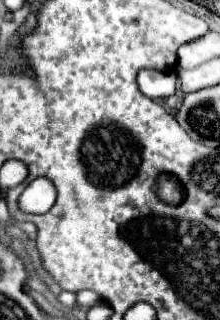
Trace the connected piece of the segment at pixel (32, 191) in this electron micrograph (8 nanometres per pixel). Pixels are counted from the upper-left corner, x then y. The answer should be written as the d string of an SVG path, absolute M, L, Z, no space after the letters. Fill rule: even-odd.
M35 178L25 186L19 206L31 214L45 214L55 204L55 196L57 190L49 178Z

